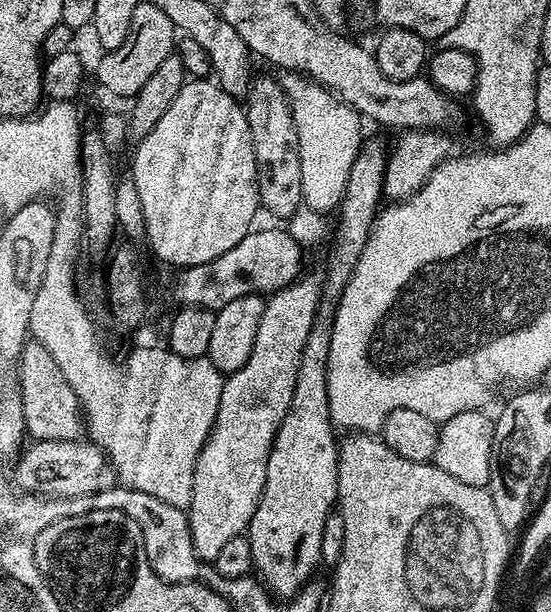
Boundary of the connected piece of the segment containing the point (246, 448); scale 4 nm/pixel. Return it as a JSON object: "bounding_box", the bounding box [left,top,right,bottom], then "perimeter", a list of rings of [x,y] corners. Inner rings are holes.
{"bounding_box":[188,274,322,562],"perimeter":[[[309,274],[299,276],[278,292],[269,293],[264,315],[260,317],[260,326],[256,326],[256,343],[252,346],[252,354],[248,354],[248,362],[244,362],[240,370],[229,373],[223,379],[214,425],[196,458],[188,509],[192,546],[203,562],[214,561],[216,554],[220,554],[220,549],[230,539],[243,535],[252,522],[252,514],[256,514],[256,506],[264,490],[264,478],[268,474],[268,454],[280,430],[280,422],[284,422],[284,414],[288,414],[292,390],[296,390],[300,354],[304,354],[304,342],[308,342],[308,334],[314,325],[321,299],[322,285],[319,277]]]}

